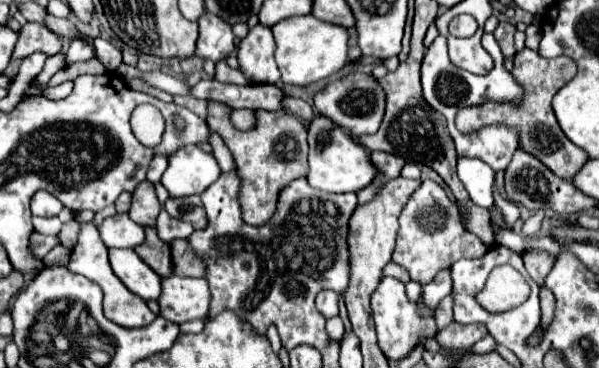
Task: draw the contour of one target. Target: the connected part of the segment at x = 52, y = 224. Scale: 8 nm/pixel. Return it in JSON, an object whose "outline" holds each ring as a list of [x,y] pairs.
{"outline":[[[33,217],[33,227],[37,233],[43,233],[43,235],[57,235],[61,231],[61,221],[59,217]]]}

